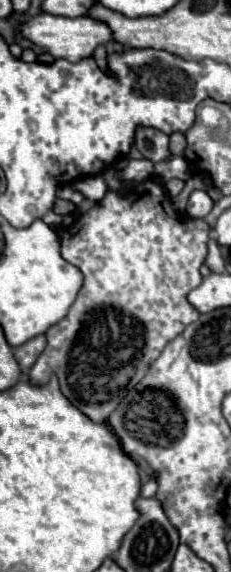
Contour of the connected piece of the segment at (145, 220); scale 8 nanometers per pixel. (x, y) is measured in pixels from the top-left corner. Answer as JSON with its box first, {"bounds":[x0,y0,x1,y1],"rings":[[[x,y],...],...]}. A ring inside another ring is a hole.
{"bounds":[28,168,210,424],"rings":[[[114,168],[102,172],[108,186],[104,198],[88,212],[80,214],[78,220],[60,234],[62,258],[80,268],[84,284],[68,314],[46,332],[48,344],[28,372],[30,382],[36,386],[46,384],[50,374],[56,374],[64,396],[98,424],[106,422],[124,396],[146,376],[150,364],[158,358],[164,346],[200,316],[188,304],[186,294],[202,282],[200,266],[206,260],[206,244],[210,238],[210,226],[204,220],[182,218],[174,212],[162,184],[154,180],[136,184],[116,176],[118,172]]]}

